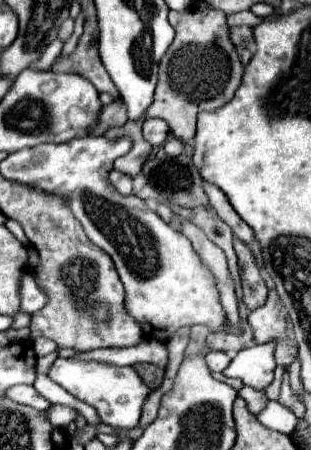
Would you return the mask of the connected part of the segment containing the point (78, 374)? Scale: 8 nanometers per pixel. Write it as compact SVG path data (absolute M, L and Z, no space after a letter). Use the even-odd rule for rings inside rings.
M56 358L50 368L50 378L68 390L74 398L94 406L100 414L100 420L118 430L132 430L142 412L142 404L150 394L150 388L144 388L142 378L132 370L132 366L106 366L100 362L74 362L72 358Z

